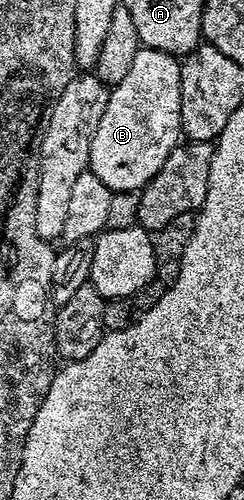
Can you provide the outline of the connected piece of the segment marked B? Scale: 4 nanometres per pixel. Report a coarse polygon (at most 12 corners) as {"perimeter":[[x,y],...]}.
{"perimeter":[[142,46],[88,166],[139,193],[181,143],[180,65]]}

